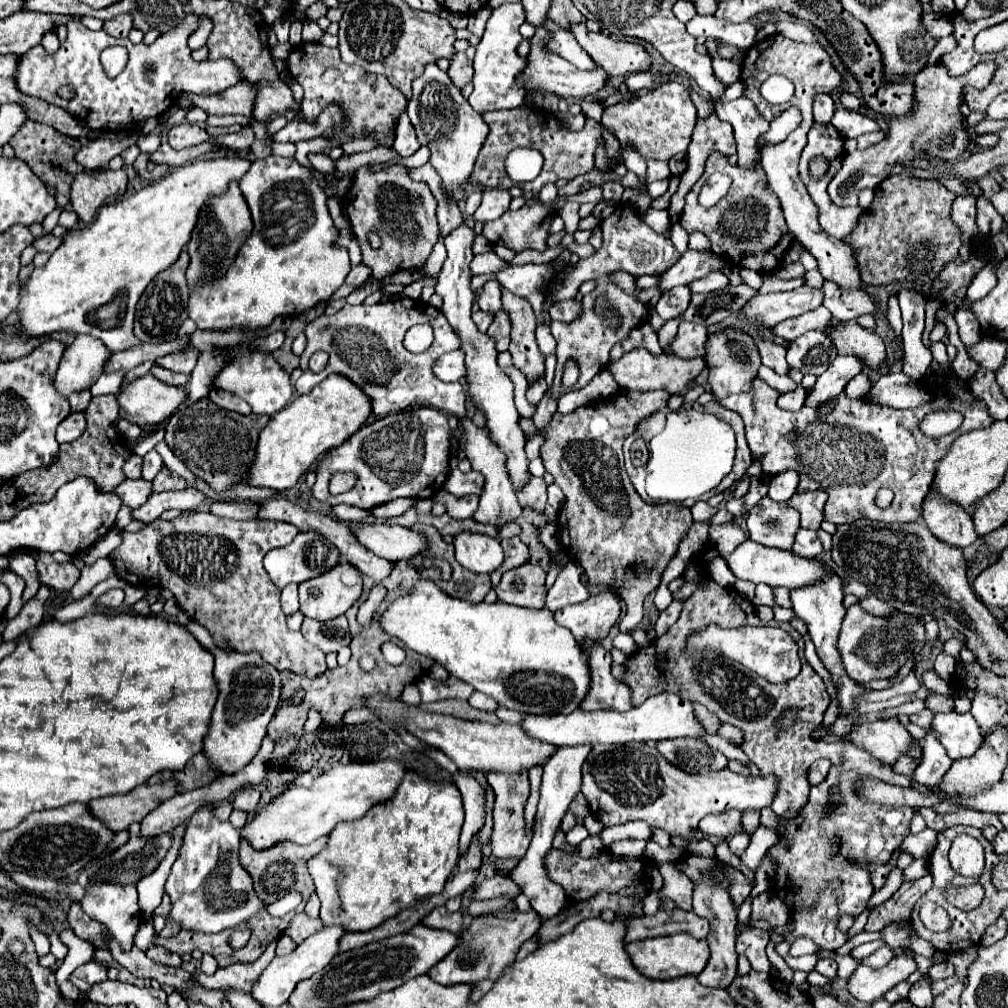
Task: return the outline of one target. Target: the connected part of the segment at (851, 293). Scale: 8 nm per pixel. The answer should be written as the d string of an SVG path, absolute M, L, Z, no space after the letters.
M824 281L824 307L832 313L838 321L850 321L858 319L860 315L874 315L874 301L864 289L842 289L834 281Z

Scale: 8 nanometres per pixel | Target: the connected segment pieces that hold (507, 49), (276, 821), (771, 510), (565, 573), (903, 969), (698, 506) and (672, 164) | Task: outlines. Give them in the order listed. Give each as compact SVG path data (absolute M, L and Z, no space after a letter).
M504 3L490 13L474 57L473 91L468 97L468 102L474 107L474 111L488 113L498 109L514 109L524 103L526 87L522 83L518 85L516 81L518 75L528 65L528 61L516 53L516 47L522 41L522 35L518 33L518 27L522 23L524 23L524 9L520 3Z
M376 761L376 763L350 763L338 765L324 771L310 789L292 785L290 789L276 793L256 817L242 827L240 837L246 839L254 849L270 849L278 843L290 841L296 845L306 845L322 835L328 835L340 821L356 821L374 803L382 803L386 797L394 795L394 789L406 773L404 763L398 761Z
M762 497L748 513L746 519L750 541L790 551L796 531L800 529L800 513L788 503Z
M570 561L566 563L566 567L560 571L556 583L550 587L548 597L546 597L546 607L550 611L556 611L564 605L574 605L584 601L586 597L590 597L588 589L582 585L580 575L584 573L582 565Z
M898 957L890 961L886 967L858 967L848 977L848 991L854 999L872 1003L882 999L886 991L890 991L900 981L906 981L916 971L916 963L910 957Z
M704 501L694 503L694 505L690 507L690 511L692 511L694 521L704 521L704 519L710 519L710 517L716 513L716 509L714 509L714 507L710 507L710 505L708 505L708 503L704 503Z
M679 153L673 156L668 164L673 176L682 175L687 167L687 153Z

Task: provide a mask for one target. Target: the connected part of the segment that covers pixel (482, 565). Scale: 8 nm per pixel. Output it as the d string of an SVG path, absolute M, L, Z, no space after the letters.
M464 531L454 535L452 543L456 547L458 563L474 573L492 573L504 561L500 541L490 535Z

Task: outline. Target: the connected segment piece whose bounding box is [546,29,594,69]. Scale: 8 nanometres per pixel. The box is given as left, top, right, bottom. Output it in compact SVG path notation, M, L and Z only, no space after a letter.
M568 29L552 31L550 39L546 41L546 51L564 57L578 69L594 69L594 61L590 61L590 55L576 43L574 35Z

